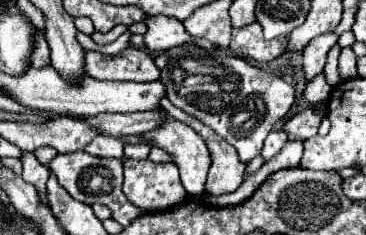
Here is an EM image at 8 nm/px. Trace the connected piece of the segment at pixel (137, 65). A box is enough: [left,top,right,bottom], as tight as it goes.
[85,49,161,81]

